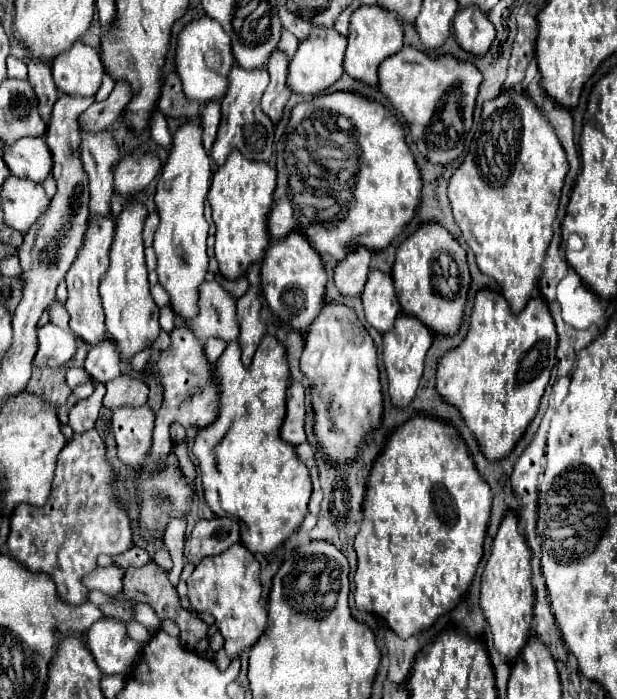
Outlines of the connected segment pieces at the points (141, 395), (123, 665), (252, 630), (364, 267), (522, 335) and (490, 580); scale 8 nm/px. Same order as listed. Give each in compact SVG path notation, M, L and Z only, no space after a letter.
M118 376L116 380L106 384L104 406L116 408L140 408L148 400L148 386L130 376Z
M104 618L86 632L88 648L102 674L128 674L138 660L142 646L128 638L124 622Z
M232 544L218 556L202 558L188 578L188 600L192 610L212 614L224 636L224 650L230 660L250 650L266 626L266 608L260 604L260 564L244 544Z
M354 246L348 250L346 258L334 266L334 282L342 296L360 296L370 270L372 250L364 246Z
M484 288L476 294L466 338L456 346L456 350L452 348L438 362L436 390L440 396L444 396L446 402L452 402L460 410L488 460L504 458L516 446L530 420L534 418L556 362L556 342L556 326L542 298L530 298L524 310L514 314L500 292Z
M506 512L498 534L492 542L492 554L486 562L482 582L480 582L480 608L490 624L496 650L512 662L516 654L524 648L530 624L532 624L532 606L534 606L534 588L530 576L530 558L532 550L526 544L526 538L520 534L520 524L514 512Z

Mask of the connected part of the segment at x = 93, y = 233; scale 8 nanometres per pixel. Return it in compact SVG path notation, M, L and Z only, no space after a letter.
M112 214L92 218L92 222L88 222L88 230L84 236L84 244L78 252L78 258L74 260L72 268L68 270L64 278L68 284L68 300L64 306L70 314L70 328L76 336L80 336L88 344L98 342L100 338L108 336L106 326L104 326L104 310L102 310L102 298L100 298L98 286L100 286L100 278L104 270L108 268L108 246L112 242L112 232L114 232Z

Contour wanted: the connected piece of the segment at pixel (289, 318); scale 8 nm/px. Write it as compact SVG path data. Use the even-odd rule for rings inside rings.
M290 232L286 238L272 242L260 264L260 288L270 310L298 332L306 332L324 304L326 272L320 254L300 232Z

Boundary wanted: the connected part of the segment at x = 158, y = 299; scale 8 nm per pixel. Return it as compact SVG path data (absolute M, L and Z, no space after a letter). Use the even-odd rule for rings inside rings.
M160 284L152 286L152 298L154 298L154 302L156 302L156 306L158 306L158 308L162 308L162 306L168 306L168 304L170 304L170 296L168 296L168 292L166 292Z

